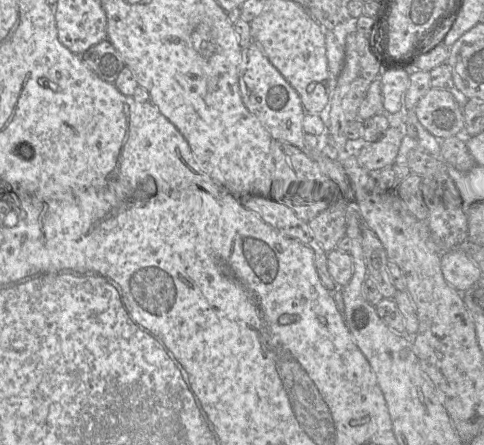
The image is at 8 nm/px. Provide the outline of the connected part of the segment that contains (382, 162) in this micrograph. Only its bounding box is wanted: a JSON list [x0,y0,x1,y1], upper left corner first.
[357,127,403,176]

